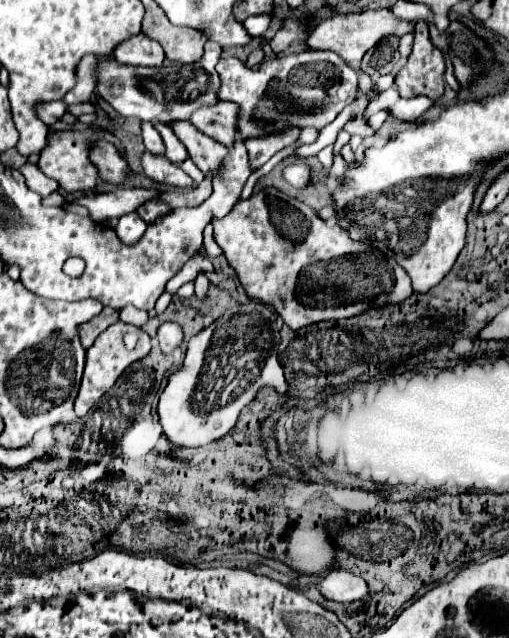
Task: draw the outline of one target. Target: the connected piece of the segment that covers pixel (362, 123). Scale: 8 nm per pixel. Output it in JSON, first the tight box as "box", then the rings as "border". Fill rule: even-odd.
{"box":[344,115,374,139],"border":[[[358,115],[354,121],[346,123],[346,125],[344,125],[344,131],[348,131],[350,135],[360,135],[362,139],[374,135],[374,129],[366,125],[366,117],[364,117],[364,115]]]}

